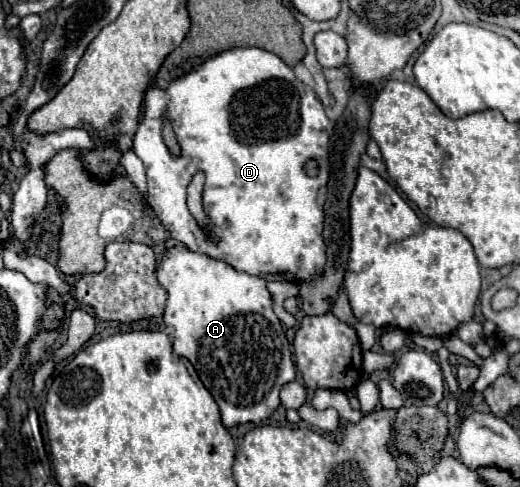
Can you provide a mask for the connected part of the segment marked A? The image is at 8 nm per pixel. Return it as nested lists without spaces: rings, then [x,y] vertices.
[[[173,246],[163,254],[157,280],[169,292],[163,320],[171,326],[173,350],[195,366],[219,404],[223,426],[265,422],[281,404],[281,388],[297,376],[291,342],[273,312],[267,280],[237,272],[225,260],[183,246]]]

